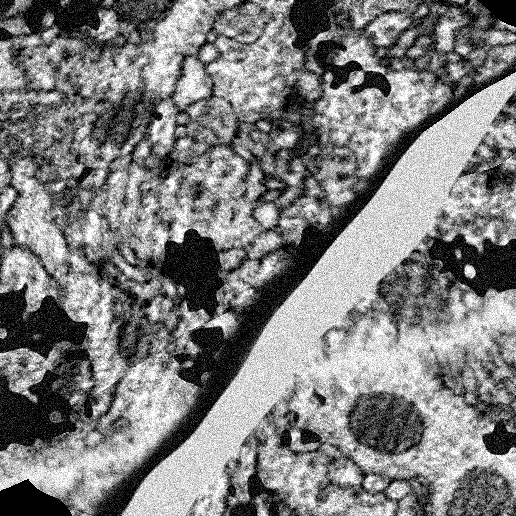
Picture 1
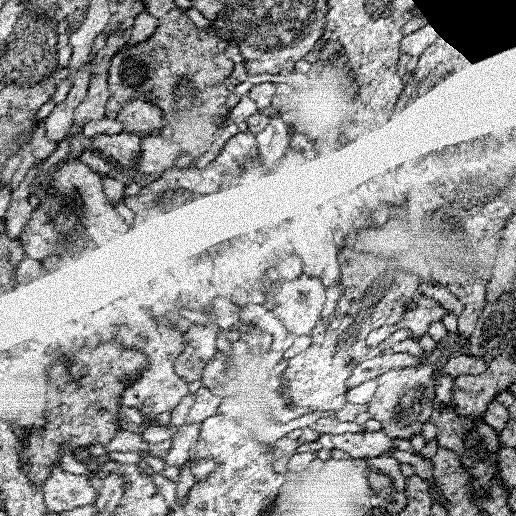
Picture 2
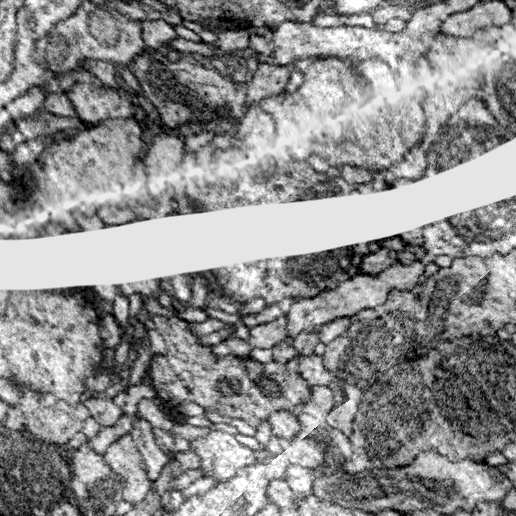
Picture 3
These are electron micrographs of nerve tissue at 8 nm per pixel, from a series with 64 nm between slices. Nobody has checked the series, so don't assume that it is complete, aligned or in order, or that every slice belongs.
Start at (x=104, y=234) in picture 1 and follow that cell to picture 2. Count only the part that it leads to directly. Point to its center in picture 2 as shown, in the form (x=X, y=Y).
(x=404, y=397)

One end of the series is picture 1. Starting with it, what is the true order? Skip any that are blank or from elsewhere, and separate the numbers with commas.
1, 3, 2

